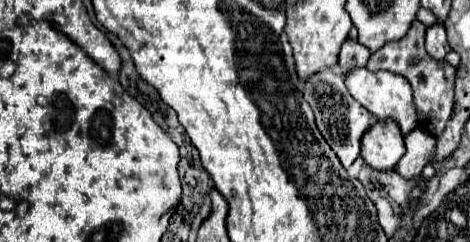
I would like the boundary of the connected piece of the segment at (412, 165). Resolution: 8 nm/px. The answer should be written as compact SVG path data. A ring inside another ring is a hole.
M413 130L405 138L405 146L407 146L407 152L399 160L397 172L403 174L407 180L411 180L411 178L419 176L421 170L425 168L427 154L431 154L431 150L435 148L435 138L431 134L427 134L425 130Z

